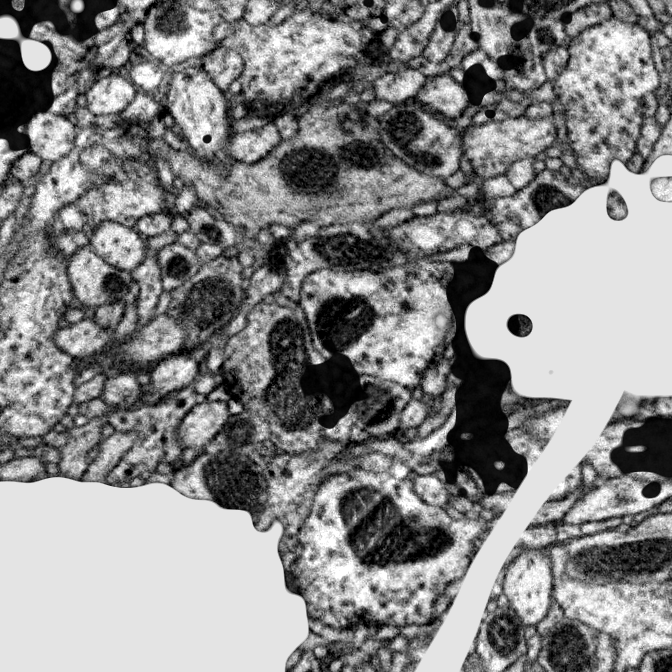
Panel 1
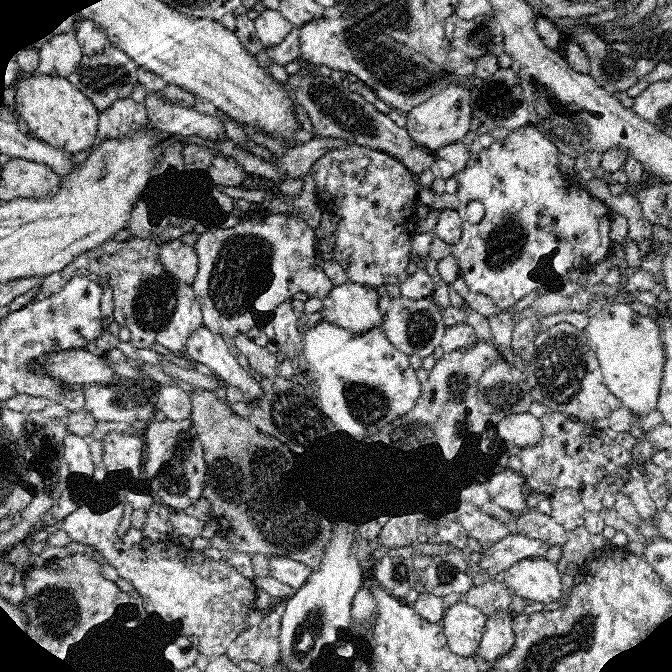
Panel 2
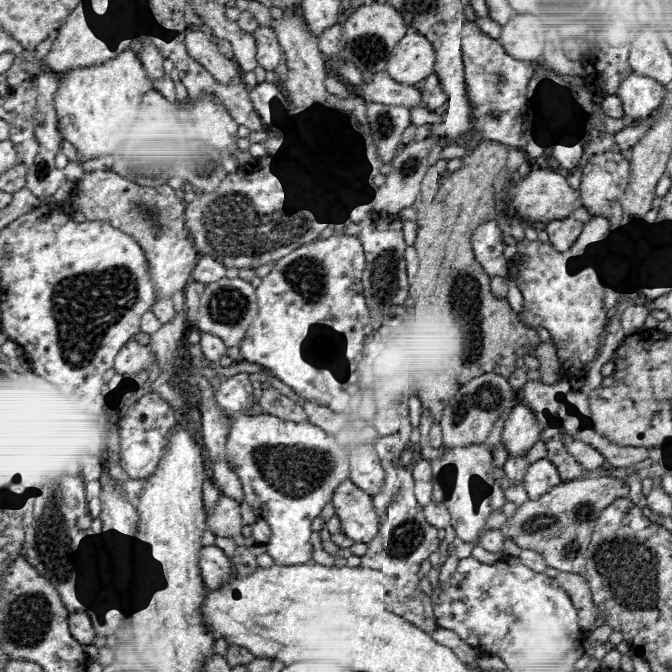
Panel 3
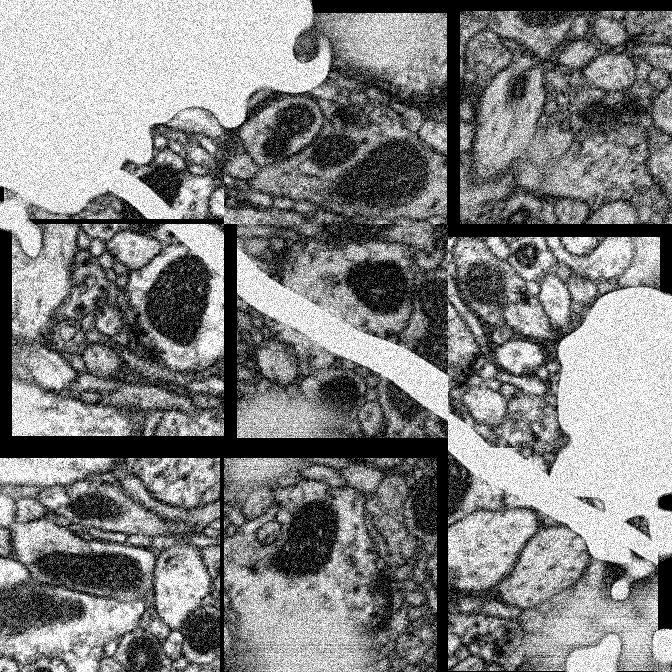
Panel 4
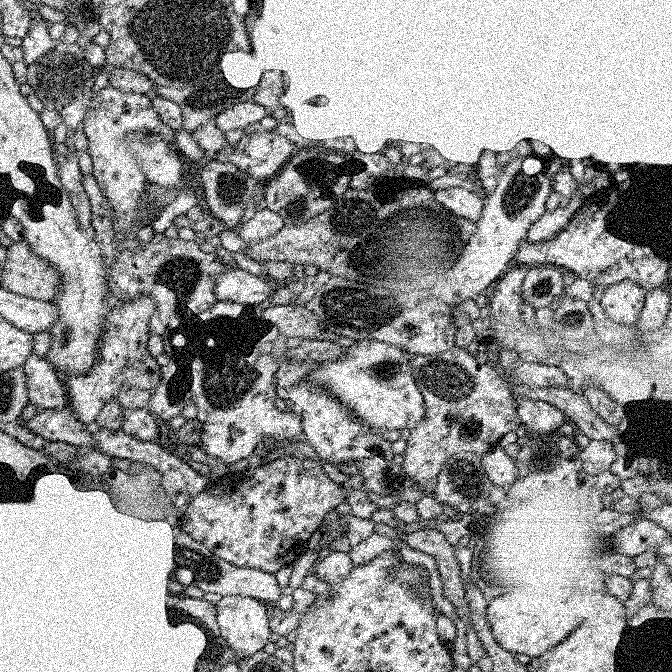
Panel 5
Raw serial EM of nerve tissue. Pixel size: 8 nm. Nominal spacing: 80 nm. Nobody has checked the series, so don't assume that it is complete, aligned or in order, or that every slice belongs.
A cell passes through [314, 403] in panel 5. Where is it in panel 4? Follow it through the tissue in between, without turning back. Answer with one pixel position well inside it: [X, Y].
[277, 362]

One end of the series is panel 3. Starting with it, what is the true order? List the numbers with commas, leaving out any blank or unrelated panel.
3, 1, 4, 2, 5

